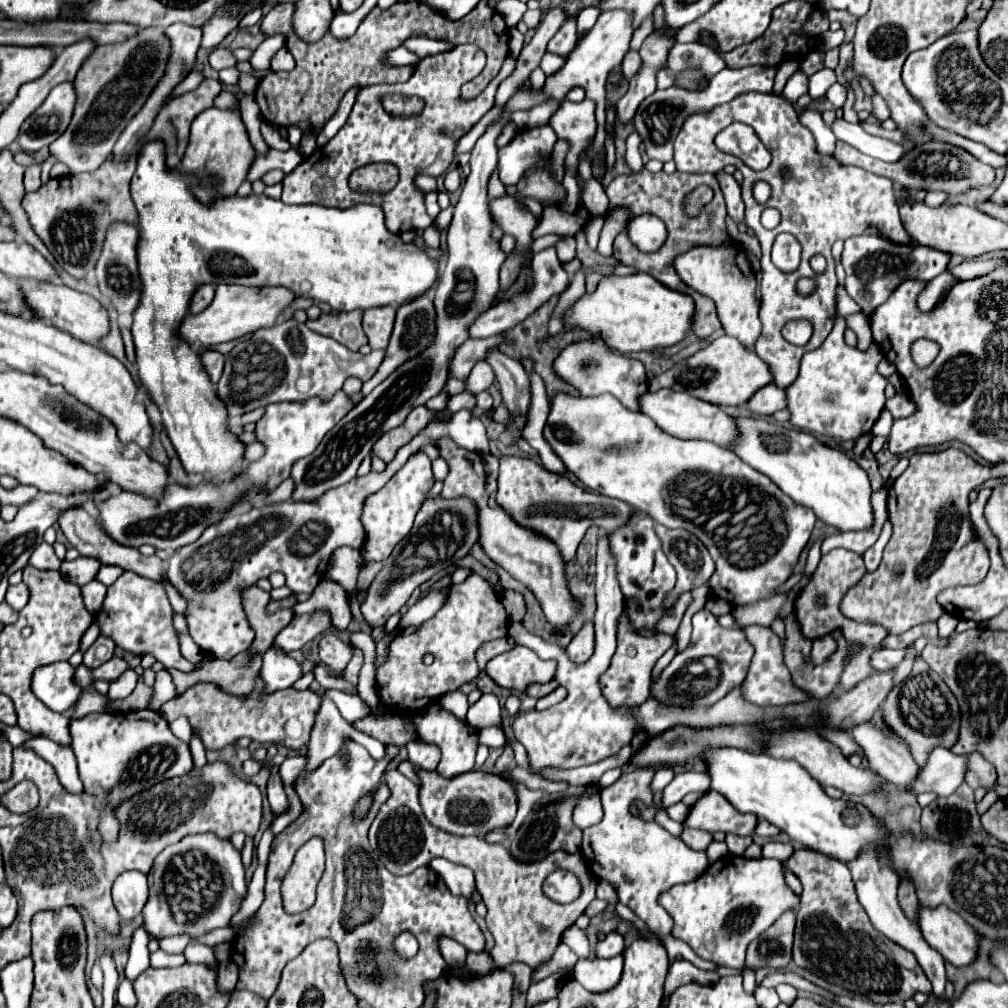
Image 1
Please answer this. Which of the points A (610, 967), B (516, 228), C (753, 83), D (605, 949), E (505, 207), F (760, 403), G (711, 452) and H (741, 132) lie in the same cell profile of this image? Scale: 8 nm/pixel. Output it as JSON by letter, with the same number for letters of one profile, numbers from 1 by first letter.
{"A":1,"B":2,"C":3,"D":4,"E":2,"F":5,"G":6,"H":7}

